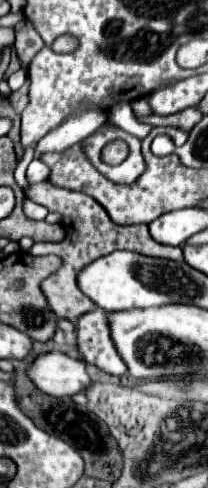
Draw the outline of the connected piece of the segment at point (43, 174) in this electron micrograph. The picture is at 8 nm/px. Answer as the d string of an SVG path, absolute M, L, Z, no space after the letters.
M40 160L30 162L28 172L26 172L28 182L42 182L42 180L48 180L48 176L50 176L50 168L44 162L40 162Z

